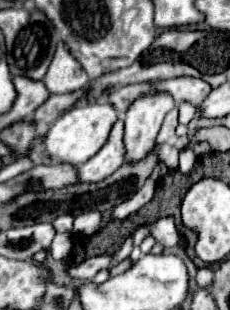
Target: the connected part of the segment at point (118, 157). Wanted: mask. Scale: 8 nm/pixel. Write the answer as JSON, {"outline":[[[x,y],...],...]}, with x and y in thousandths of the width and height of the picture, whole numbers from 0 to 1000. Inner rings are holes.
{"outline":[[[513,387],[478,426],[470,458],[452,465],[452,477],[400,503],[383,523],[365,523],[357,535],[339,535],[339,587],[357,594],[409,594],[409,587],[443,587],[443,574],[478,568],[496,548],[513,548],[539,529],[539,465],[530,465],[530,439],[539,439],[539,394]]]}

